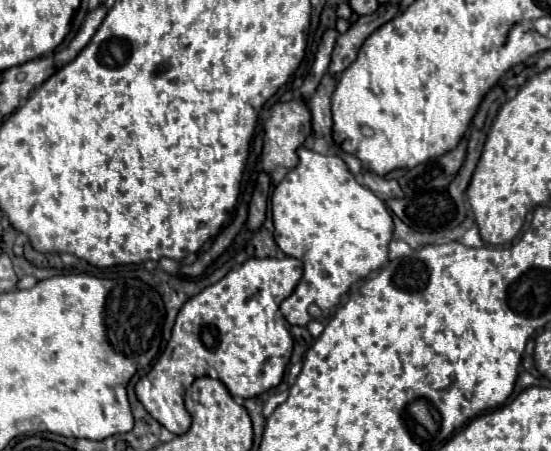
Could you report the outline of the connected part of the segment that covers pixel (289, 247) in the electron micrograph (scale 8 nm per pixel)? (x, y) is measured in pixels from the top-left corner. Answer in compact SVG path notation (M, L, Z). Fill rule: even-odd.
M301 147L297 155L297 167L293 167L273 189L271 209L277 245L285 255L303 261L303 279L299 281L295 291L281 303L281 313L291 325L307 325L311 321L307 313L307 307L311 303L317 303L327 315L355 281L367 277L371 271L387 263L387 249L389 241L393 239L393 217L385 203L371 189L355 181L341 157L315 153L305 147Z

